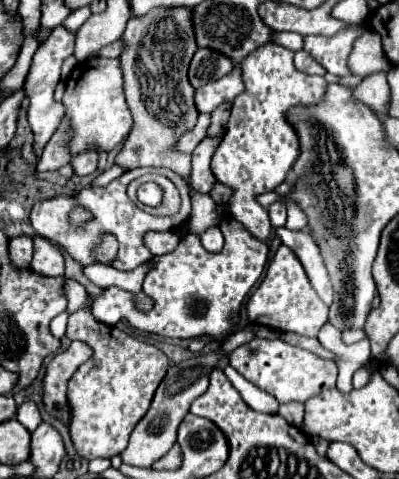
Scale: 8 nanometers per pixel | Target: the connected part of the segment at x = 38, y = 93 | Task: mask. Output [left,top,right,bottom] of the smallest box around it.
[25,24,75,154]

